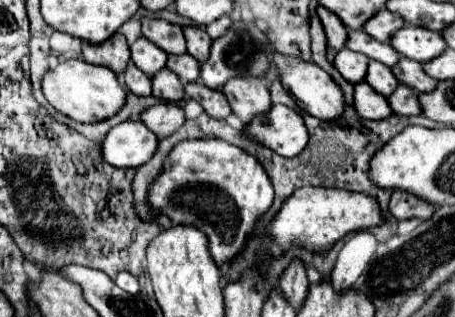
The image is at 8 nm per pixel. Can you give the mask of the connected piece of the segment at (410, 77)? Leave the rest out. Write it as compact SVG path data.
M403 57L397 65L391 67L391 71L395 73L399 83L415 89L417 93L427 93L427 91L433 91L437 87L435 79L431 79L429 75L423 73L423 67L419 61L409 61Z

